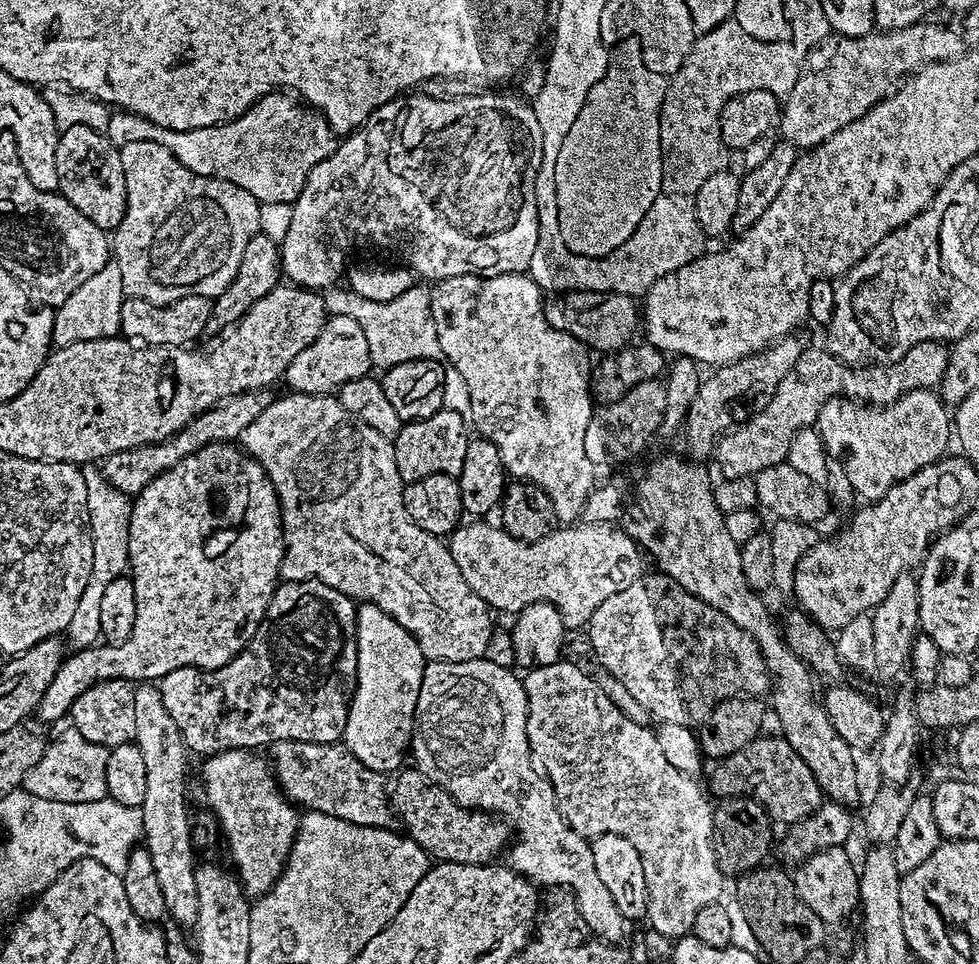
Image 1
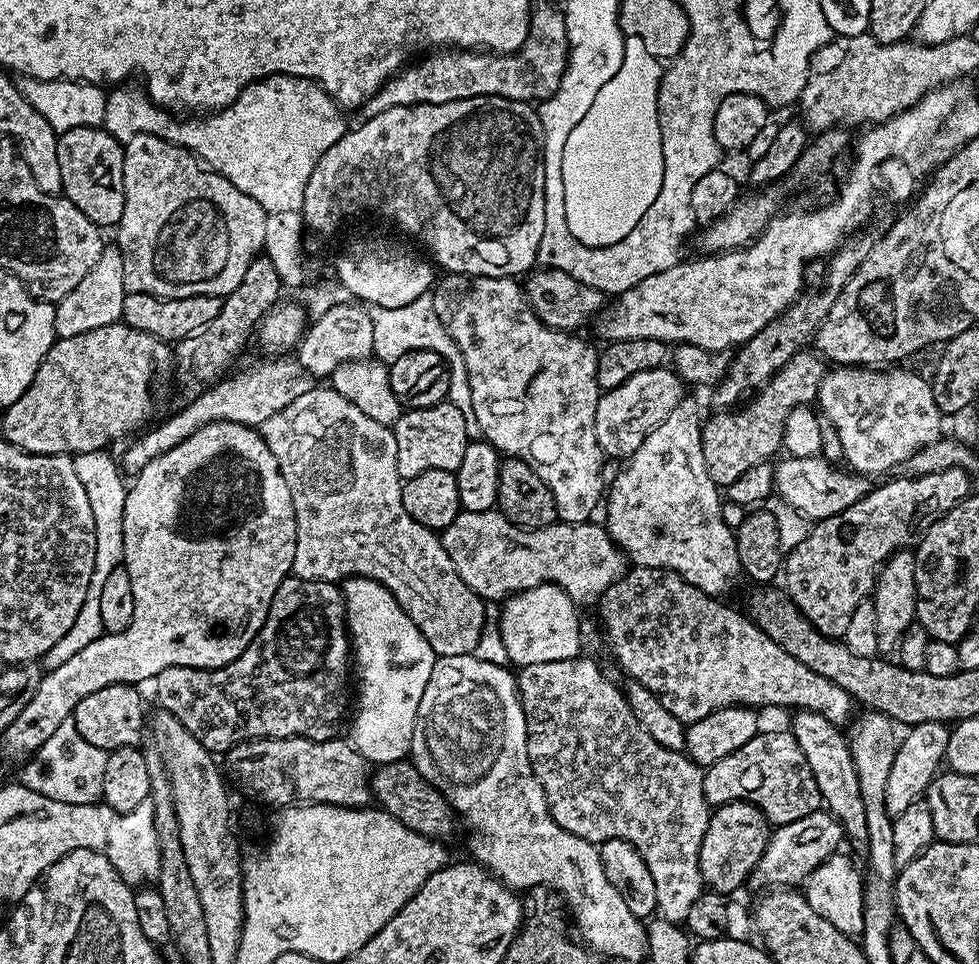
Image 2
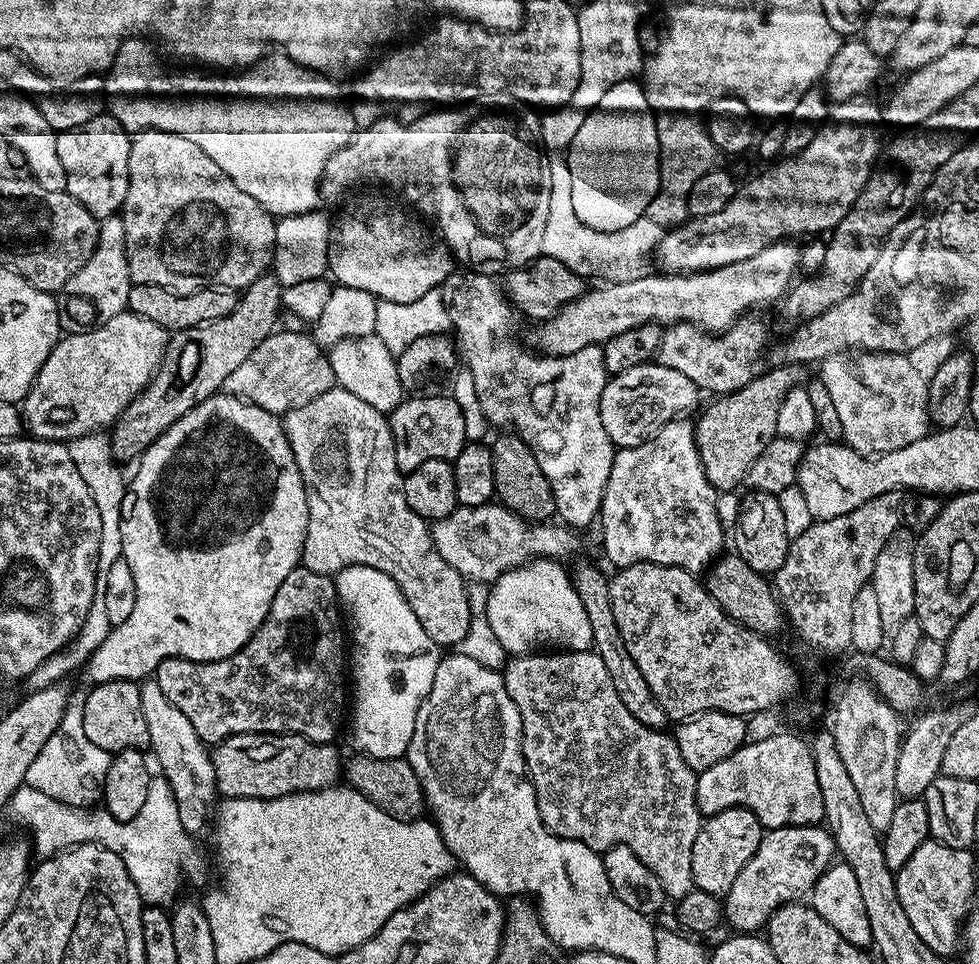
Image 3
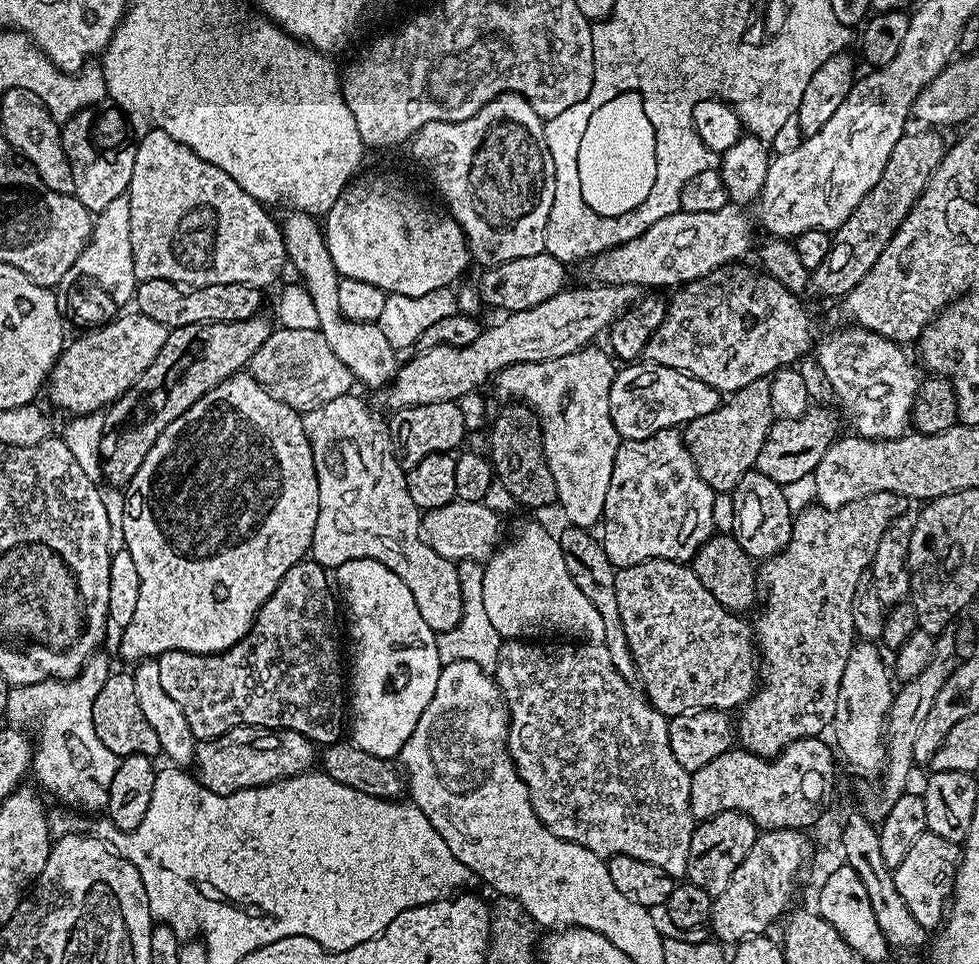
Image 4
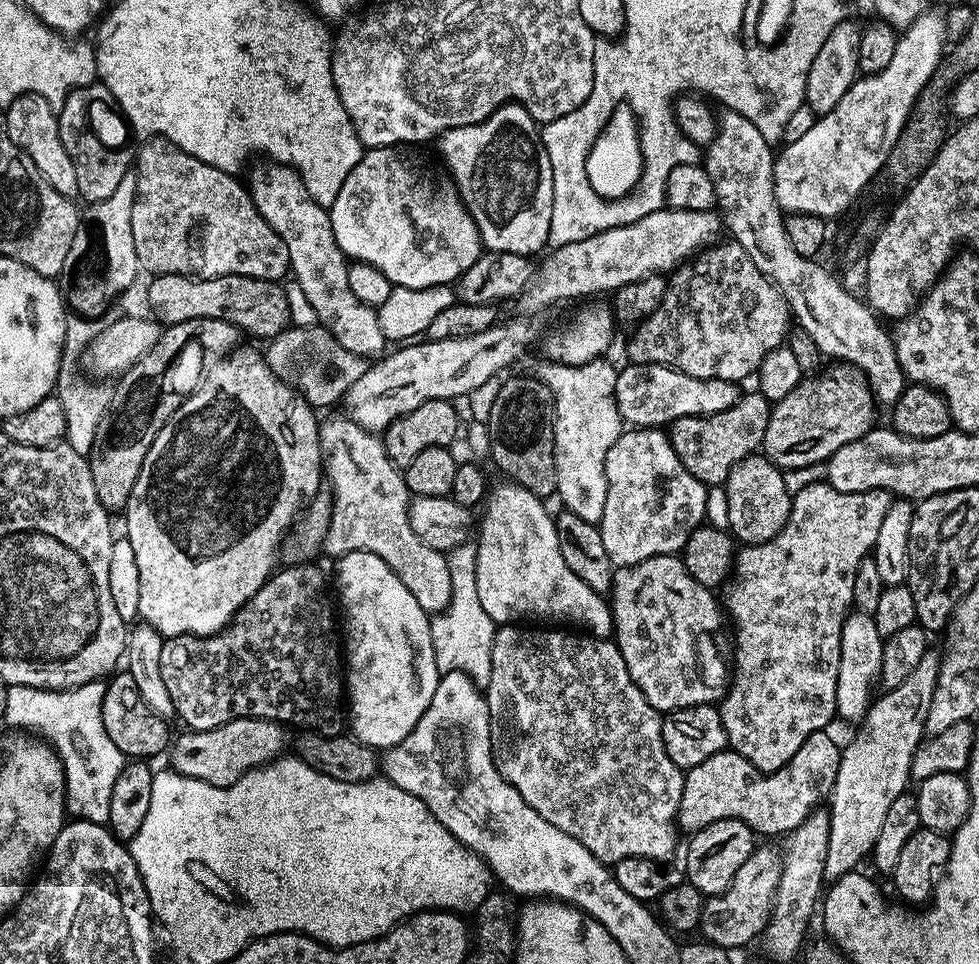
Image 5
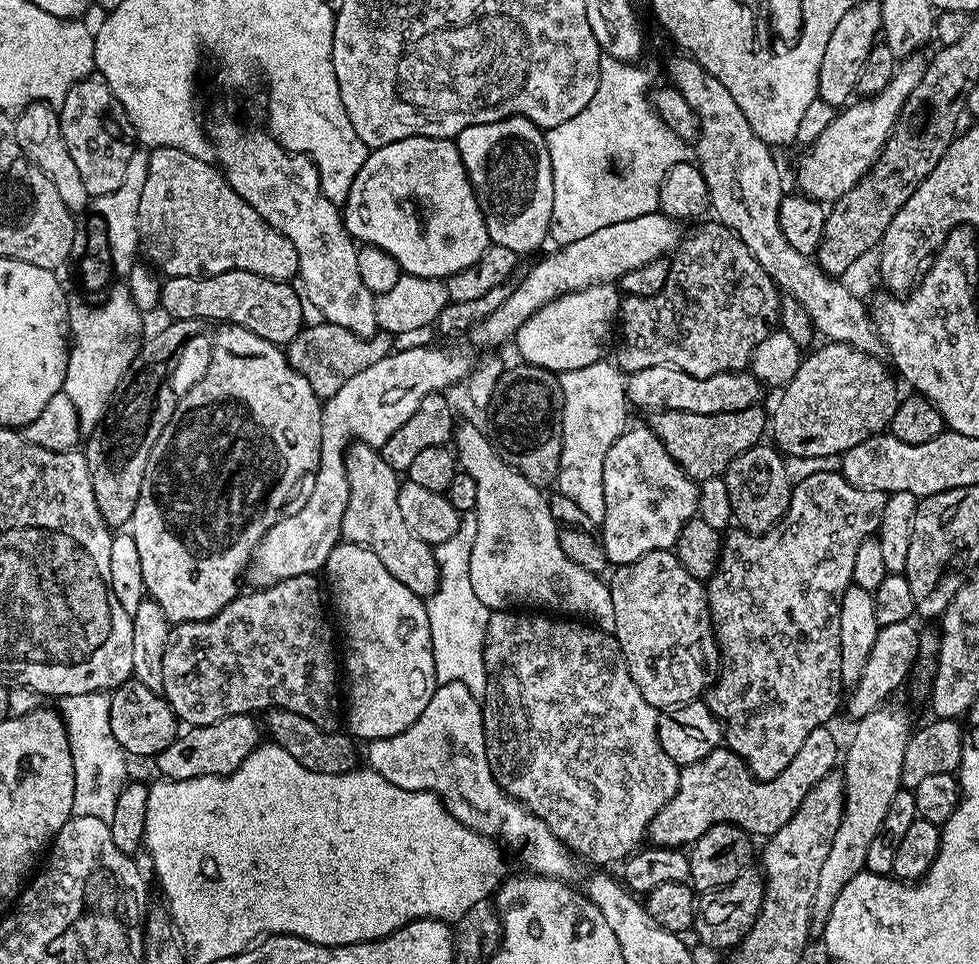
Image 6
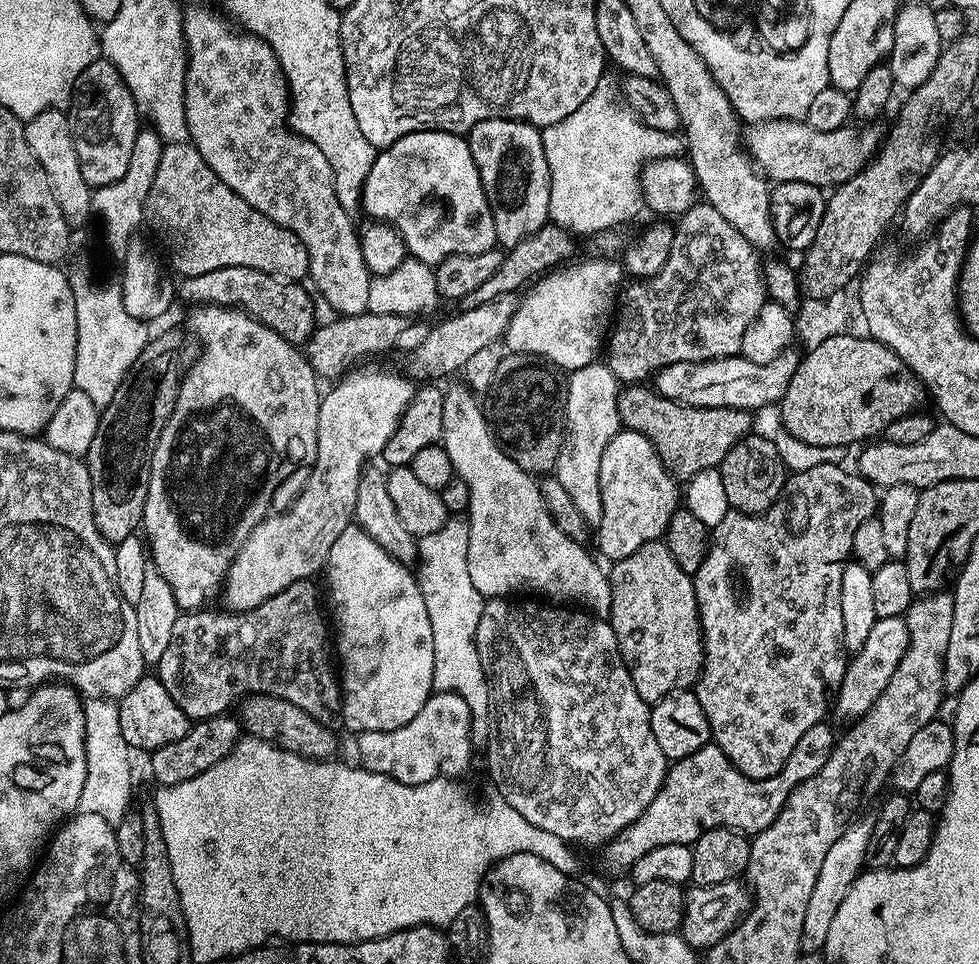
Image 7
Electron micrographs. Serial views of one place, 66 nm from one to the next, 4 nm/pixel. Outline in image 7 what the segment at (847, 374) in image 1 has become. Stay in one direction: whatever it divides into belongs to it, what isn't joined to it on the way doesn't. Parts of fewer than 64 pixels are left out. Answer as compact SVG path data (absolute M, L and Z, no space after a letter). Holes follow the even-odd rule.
M640 382L621 387L618 398L618 414L621 425L627 431L641 432L655 446L658 458L662 458L662 462L677 481L687 482L699 471L711 468L719 469L731 448L753 431L753 413L751 411L742 408L695 408L694 406L674 404L672 401L664 399L659 392L644 387L646 386Z

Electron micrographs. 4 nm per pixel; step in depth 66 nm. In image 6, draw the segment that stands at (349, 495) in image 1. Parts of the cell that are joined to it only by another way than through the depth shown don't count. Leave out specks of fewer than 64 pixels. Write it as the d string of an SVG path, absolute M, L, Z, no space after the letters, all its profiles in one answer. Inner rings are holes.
M363 442L348 445L344 465L350 482L350 502L346 502L346 514L342 516L341 537L349 544L361 544L378 554L382 566L386 566L386 570L390 570L390 574L415 596L427 598L435 594L440 581L436 553L433 545L422 542L402 519L402 510L398 506L401 477L377 449Z

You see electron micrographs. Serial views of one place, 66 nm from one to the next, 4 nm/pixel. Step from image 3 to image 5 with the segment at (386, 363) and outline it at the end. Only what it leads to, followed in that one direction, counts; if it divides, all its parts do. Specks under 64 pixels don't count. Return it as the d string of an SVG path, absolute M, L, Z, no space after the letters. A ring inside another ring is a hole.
M267 163L253 170L252 181L247 181L246 187L258 214L262 214L262 218L266 218L268 225L282 238L288 251L291 275L302 288L306 301L317 312L319 323L328 328L346 350L365 358L379 357L385 351L386 341L380 329L377 309L363 304L351 292L347 281L350 264L334 238L328 208L320 200L309 198L295 168L287 164Z

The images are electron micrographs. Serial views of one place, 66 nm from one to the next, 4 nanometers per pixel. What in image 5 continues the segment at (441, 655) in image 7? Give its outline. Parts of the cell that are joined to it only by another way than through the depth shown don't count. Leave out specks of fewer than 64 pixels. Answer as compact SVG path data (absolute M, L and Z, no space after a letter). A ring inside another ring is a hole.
M469 542L454 546L446 555L450 570L450 602L443 612L431 617L434 658L440 673L461 672L470 677L477 688L484 690L490 682L490 650L498 626L478 599L478 550L475 543Z

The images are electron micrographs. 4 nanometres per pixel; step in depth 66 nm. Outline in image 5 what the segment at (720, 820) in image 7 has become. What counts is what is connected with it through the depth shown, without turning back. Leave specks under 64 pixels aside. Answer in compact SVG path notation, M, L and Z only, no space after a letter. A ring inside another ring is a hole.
M827 731L815 732L802 742L798 754L776 772L760 772L746 758L725 750L698 762L684 772L682 802L676 823L679 831L691 834L726 818L746 822L752 831L764 836L783 838L797 828L811 812L817 811L820 799L831 793L840 761L841 745L828 737Z

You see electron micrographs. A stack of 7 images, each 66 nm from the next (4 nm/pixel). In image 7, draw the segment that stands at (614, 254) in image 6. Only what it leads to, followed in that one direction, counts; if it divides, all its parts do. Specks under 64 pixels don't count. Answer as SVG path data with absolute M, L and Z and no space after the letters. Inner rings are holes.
M517 293L498 294L498 298L494 298L491 302L460 310L457 316L434 325L412 352L411 375L424 376L420 378L440 378L436 376L444 376L447 372L459 373L479 349L503 341L504 331L510 326L510 318L516 313L517 303Z

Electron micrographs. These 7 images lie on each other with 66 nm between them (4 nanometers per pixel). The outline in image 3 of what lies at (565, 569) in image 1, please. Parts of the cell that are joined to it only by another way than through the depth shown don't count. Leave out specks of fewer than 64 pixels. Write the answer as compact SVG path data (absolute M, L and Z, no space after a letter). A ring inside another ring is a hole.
M489 502L469 508L456 507L446 518L435 521L430 531L432 541L458 570L460 575L472 582L491 582L504 572L537 558L565 558L576 548L577 533L571 527L555 528L552 522L529 522L517 516L499 502Z

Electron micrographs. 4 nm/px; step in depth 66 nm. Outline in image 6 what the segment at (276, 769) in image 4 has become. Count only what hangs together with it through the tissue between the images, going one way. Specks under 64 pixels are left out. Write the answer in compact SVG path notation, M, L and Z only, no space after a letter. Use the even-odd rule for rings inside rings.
M234 714L230 718L219 719L218 722L207 724L204 727L189 727L185 735L183 733L177 737L174 743L171 743L166 750L155 757L154 764L160 772L158 774L163 779L173 781L188 781L190 778L202 776L228 776L242 764L254 748L259 747L262 730L259 723L257 721L255 723L254 720L255 717L250 714Z

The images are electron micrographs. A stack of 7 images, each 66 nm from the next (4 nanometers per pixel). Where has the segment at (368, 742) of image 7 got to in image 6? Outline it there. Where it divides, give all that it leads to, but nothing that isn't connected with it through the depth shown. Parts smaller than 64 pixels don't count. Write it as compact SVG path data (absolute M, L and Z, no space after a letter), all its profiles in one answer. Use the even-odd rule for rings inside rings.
M462 682L439 685L436 693L430 698L430 703L426 705L426 710L418 714L418 718L410 727L402 730L402 734L373 740L367 748L367 767L371 771L382 774L382 778L386 778L386 782L394 782L394 786L402 786L402 790L433 792L440 797L448 813L458 818L458 822L462 822L462 826L483 836L499 838L505 845L508 843L510 847L517 848L520 851L520 860L528 867L525 869L529 873L557 878L568 878L571 874L573 853L548 829L546 822L532 815L524 805L519 804L514 797L507 796L498 786L492 773L493 761L488 761L490 745L486 742L484 733L484 709L478 697L470 694L470 690L462 686Z

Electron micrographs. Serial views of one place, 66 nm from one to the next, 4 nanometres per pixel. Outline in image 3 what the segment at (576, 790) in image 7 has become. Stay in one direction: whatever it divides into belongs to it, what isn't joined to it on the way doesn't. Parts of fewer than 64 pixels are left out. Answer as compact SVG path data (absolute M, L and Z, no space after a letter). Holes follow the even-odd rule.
M594 650L516 654L505 663L502 675L514 706L518 706L524 764L536 788L538 814L548 829L555 836L577 840L597 850L607 850L616 844L634 850L658 874L665 897L673 901L692 891L690 858L702 817L696 805L697 773L682 762L675 739L667 731L647 728L626 710L618 690L614 690L614 682L610 682L610 670L606 670Z

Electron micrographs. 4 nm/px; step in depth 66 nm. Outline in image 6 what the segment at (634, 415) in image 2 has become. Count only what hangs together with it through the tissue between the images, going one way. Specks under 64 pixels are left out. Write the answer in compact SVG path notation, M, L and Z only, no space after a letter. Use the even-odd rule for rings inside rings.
M650 366L627 377L628 403L633 409L645 408L648 414L678 410L694 414L737 412L757 407L761 403L762 385L751 371L723 372L710 378L698 378L670 366Z

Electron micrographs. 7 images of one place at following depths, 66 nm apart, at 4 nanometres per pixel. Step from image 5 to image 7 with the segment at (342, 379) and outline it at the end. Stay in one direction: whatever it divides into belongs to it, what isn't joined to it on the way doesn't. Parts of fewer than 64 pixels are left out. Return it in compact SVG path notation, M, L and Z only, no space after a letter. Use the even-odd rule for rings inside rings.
M370 311L338 316L330 324L315 329L304 346L304 353L321 379L336 380L345 375L350 362L392 349L398 336L407 330L408 324L409 319L402 315L374 314Z

